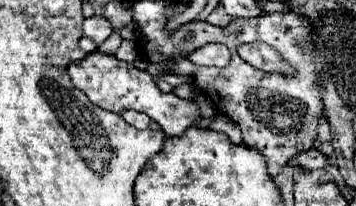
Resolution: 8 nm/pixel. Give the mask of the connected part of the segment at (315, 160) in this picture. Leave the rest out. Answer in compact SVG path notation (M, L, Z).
M310 148L310 150L300 152L298 156L294 156L292 164L298 164L298 166L302 166L306 170L318 170L318 168L330 166L330 160L328 160L328 156L324 152L316 150L316 148Z

